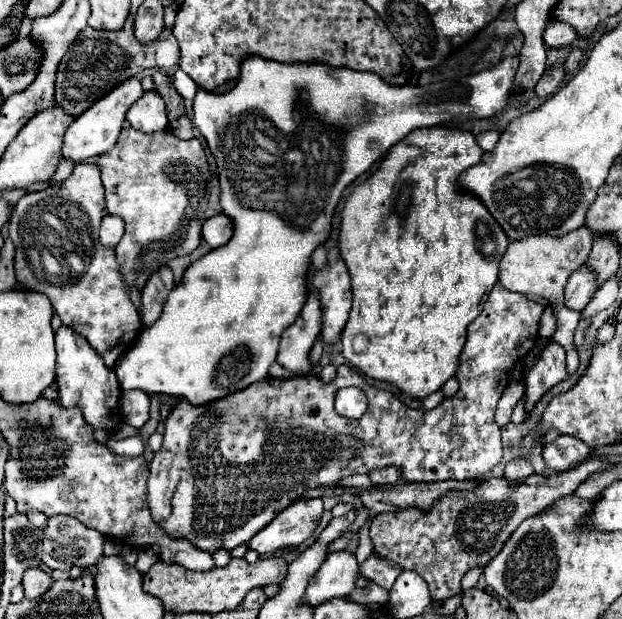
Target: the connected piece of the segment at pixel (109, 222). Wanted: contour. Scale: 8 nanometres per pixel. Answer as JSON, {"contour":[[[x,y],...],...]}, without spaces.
{"contour":[[[107,214],[103,220],[101,220],[101,230],[99,230],[99,236],[101,236],[101,244],[103,246],[117,246],[117,242],[123,238],[125,234],[125,222],[119,218],[119,216],[113,216],[113,214]]]}

